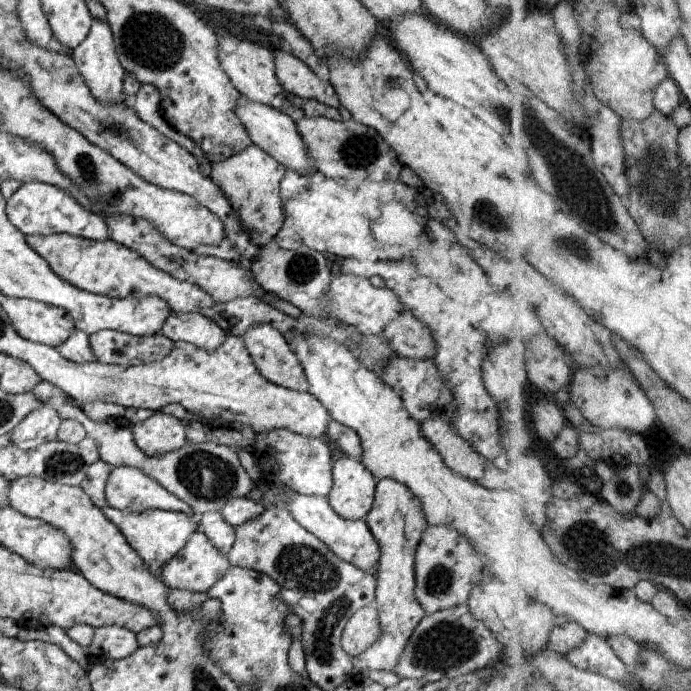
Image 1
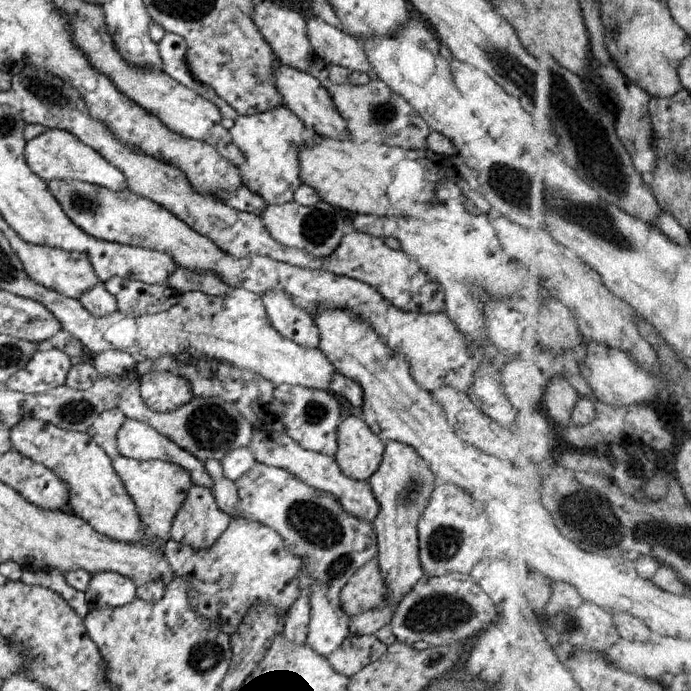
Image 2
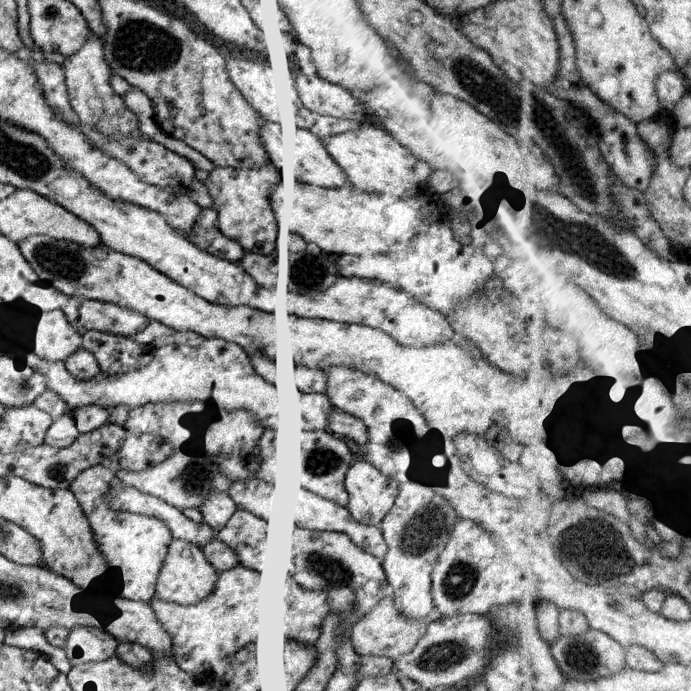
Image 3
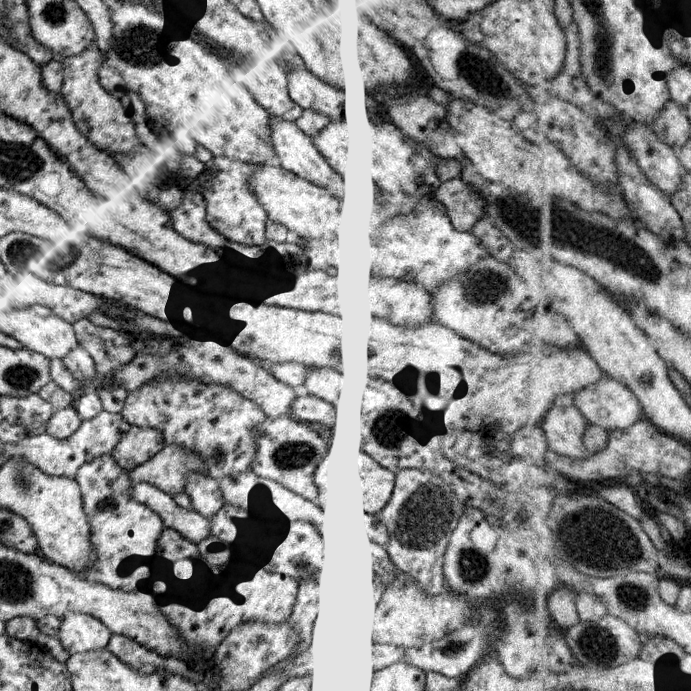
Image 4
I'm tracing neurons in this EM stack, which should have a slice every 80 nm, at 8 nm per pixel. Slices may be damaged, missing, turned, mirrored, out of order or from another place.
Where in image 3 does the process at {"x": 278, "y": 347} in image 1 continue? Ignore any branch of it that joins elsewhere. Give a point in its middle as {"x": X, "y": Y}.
{"x": 307, "y": 379}

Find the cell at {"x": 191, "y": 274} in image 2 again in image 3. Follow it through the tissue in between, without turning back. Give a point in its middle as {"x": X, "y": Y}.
{"x": 155, "y": 335}

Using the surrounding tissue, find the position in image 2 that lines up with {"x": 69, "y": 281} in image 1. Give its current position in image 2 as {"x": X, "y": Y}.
{"x": 87, "y": 228}

